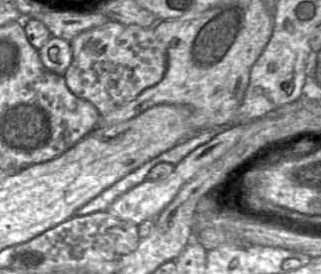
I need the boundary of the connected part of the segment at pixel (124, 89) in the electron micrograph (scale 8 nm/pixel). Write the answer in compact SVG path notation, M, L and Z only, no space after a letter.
M109 20L102 26L80 33L70 43L72 61L63 75L66 84L77 97L92 103L100 114L107 114L130 102L142 91L160 82L166 71L166 54L153 28L144 28L139 25L125 25L115 20Z

